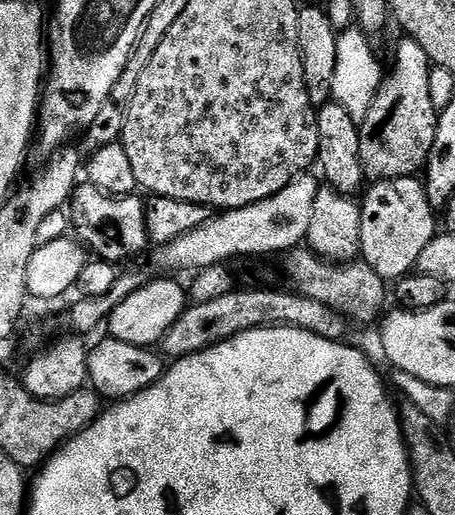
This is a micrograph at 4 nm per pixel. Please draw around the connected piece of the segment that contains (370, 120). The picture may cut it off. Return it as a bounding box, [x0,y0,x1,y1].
[359,38,439,181]

